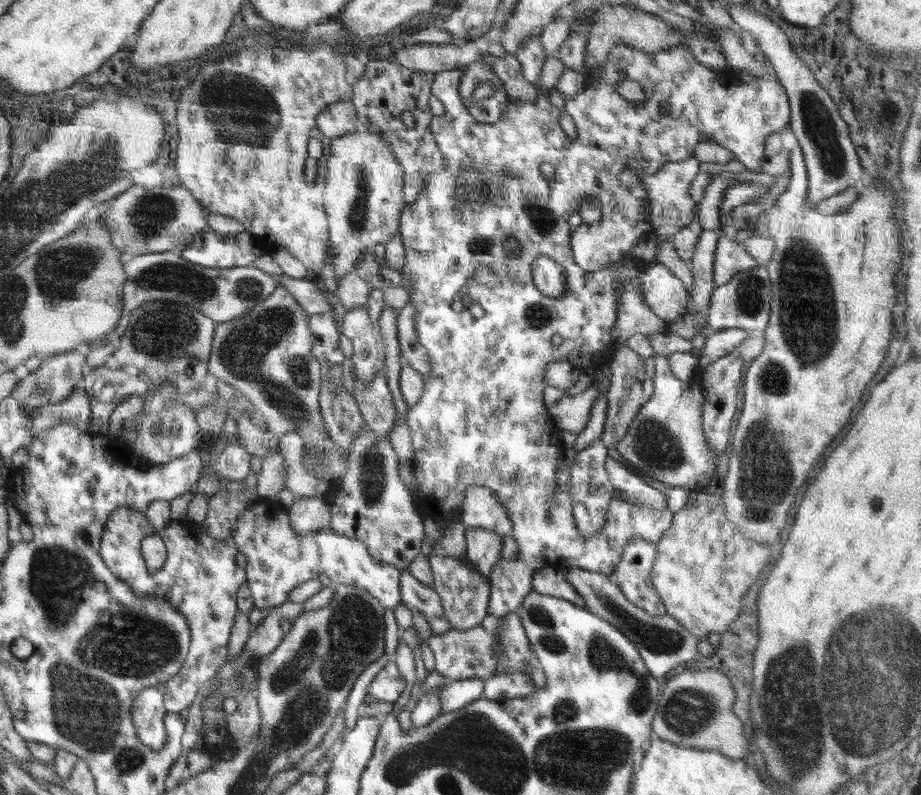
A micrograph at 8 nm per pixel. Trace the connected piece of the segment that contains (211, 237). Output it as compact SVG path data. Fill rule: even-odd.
M206 227L196 234L196 240L183 248L181 255L190 262L207 267L252 265L262 255L259 244L246 231L240 234L221 234Z

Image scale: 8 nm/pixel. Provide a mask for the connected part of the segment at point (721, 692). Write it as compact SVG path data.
M686 669L680 674L673 676L666 683L666 688L659 694L656 703L656 716L652 719L651 730L654 736L659 739L674 743L676 746L686 748L696 748L700 750L717 750L722 754L736 760L742 760L750 752L750 742L744 736L744 726L738 716L734 716L732 706L734 706L736 692L726 676L721 670L710 669Z

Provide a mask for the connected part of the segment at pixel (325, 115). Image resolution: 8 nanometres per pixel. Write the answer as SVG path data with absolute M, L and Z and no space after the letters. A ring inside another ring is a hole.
M338 101L325 106L315 121L318 130L330 139L357 131L361 127L352 101Z

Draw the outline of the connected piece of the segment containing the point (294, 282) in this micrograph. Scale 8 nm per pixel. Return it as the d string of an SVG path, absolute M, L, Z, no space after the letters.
M284 274L275 277L277 285L283 286L309 315L332 313L334 316L334 309L326 299L326 292L318 289L312 281L290 278Z

